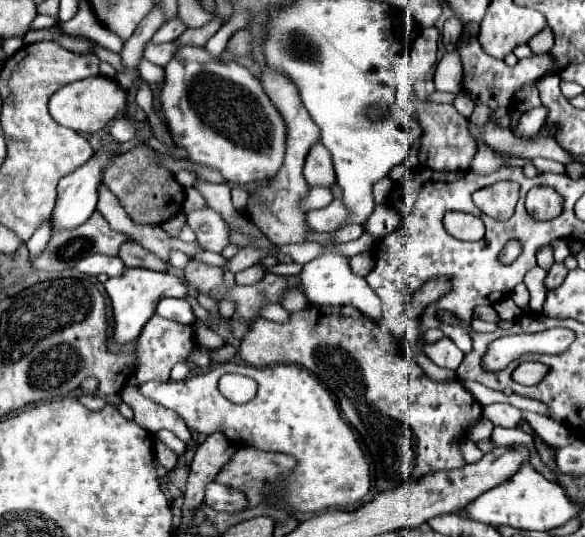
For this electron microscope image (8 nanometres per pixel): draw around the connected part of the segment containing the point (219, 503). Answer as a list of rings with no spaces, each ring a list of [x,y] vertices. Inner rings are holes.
[[[209,483],[207,491],[205,491],[205,505],[209,505],[215,511],[225,511],[225,513],[237,513],[247,509],[249,501],[245,497],[245,493],[241,495],[237,489],[231,489],[227,485],[219,485],[219,483]]]

